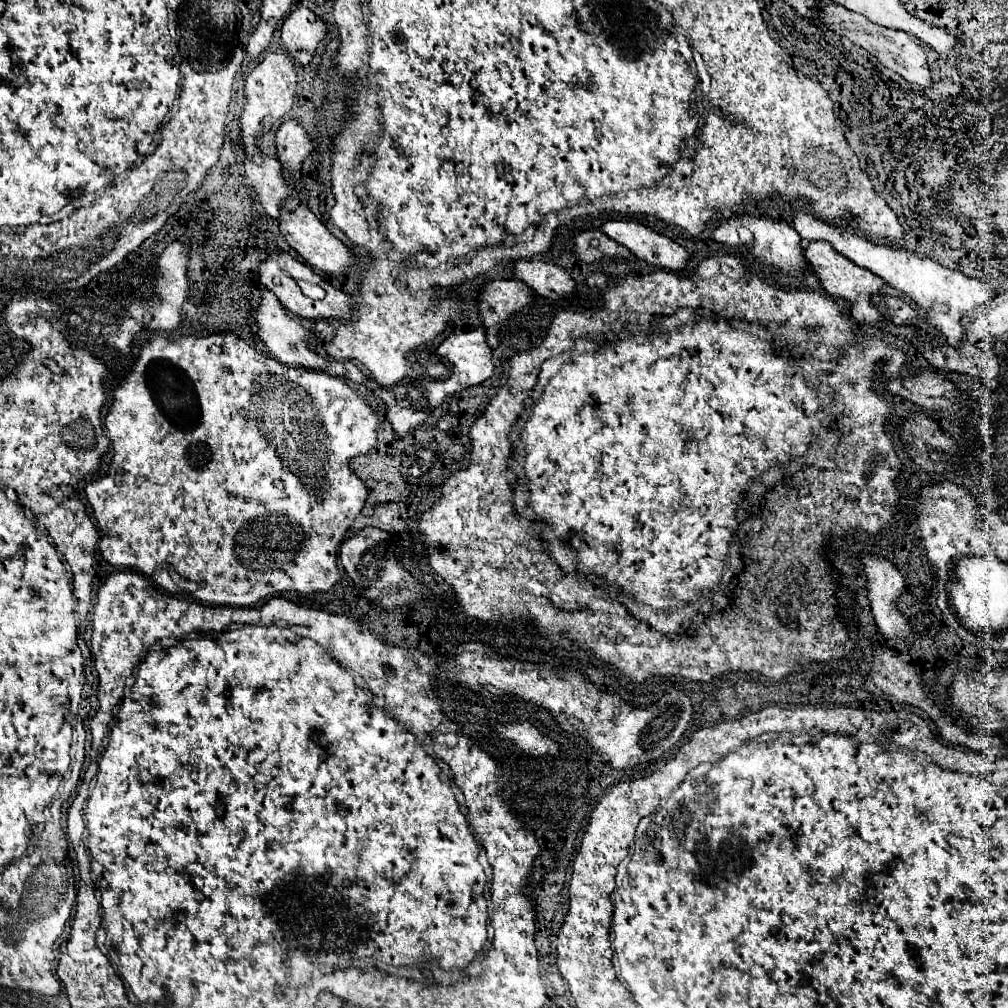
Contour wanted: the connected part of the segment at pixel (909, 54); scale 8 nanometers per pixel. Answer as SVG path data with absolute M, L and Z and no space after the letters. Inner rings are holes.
M823 3L823 21L827 23L827 27L831 27L831 31L835 31L837 35L843 35L847 37L849 41L861 45L863 49L867 49L873 57L877 57L881 61L881 65L885 65L887 69L899 73L905 81L909 83L915 83L923 89L931 87L933 83L933 75L929 71L929 65L927 65L927 55L923 51L923 47L907 33L903 31L897 31L897 29L887 29L887 27L881 27L877 23L871 23L867 21L863 15L859 13L853 13L837 3Z

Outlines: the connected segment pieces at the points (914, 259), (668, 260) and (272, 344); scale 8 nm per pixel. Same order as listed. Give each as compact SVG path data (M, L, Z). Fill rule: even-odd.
M795 211L793 213L793 225L795 225L795 231L801 235L801 239L831 243L833 249L839 251L841 255L845 255L849 261L853 261L855 265L875 273L885 283L893 285L897 291L901 291L911 301L915 301L925 311L923 313L925 319L933 327L937 327L945 335L947 343L953 345L953 347L959 347L959 343L965 341L963 325L959 323L963 319L963 315L967 311L973 311L973 309L981 307L985 303L985 299L991 299L991 291L989 291L991 283L989 281L967 277L961 271L943 267L937 261L933 261L929 257L921 257L911 249L899 249L899 247L893 247L893 245L873 243L865 237L859 237L855 231L851 233L847 227L829 225L829 223L817 219L817 217L813 217L811 213L805 213L805 211ZM985 287L987 287L987 295L983 299L981 289L985 289Z
M623 219L607 221L607 223L603 223L601 231L609 239L627 247L637 259L641 259L649 265L671 269L671 271L681 271L687 265L687 259L689 259L687 249L683 249L669 237L665 237L641 223L623 221Z
M269 289L263 291L263 303L259 305L259 311L257 311L257 323L259 323L259 337L261 337L261 341L265 343L265 347L271 351L271 355L277 361L281 361L285 365L307 367L307 369L309 367L321 367L321 369L325 369L329 365L327 357L321 357L319 353L313 351L309 329L305 329L301 323L293 321L287 315L287 311L283 309L283 305L279 303L279 299Z

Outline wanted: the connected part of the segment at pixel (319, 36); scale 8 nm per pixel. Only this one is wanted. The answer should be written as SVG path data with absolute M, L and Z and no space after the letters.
M297 7L293 13L289 13L281 27L283 45L287 47L289 55L303 65L313 59L315 49L325 39L325 35L325 23L307 7Z

